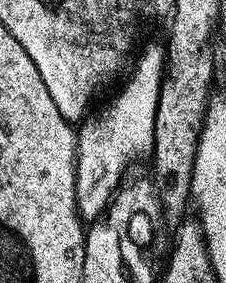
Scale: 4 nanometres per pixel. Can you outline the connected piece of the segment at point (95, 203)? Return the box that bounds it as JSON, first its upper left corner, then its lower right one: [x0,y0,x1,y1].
[75,46,167,221]

